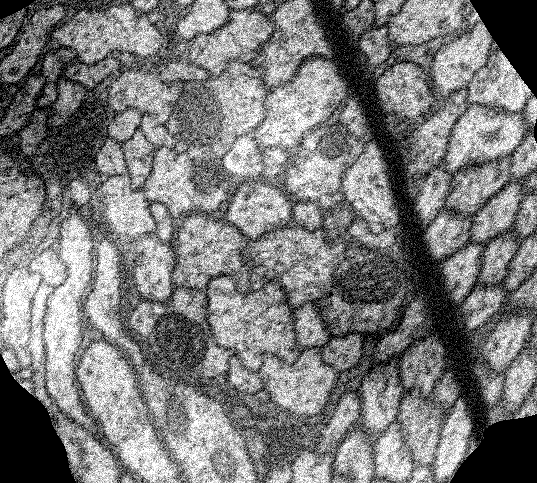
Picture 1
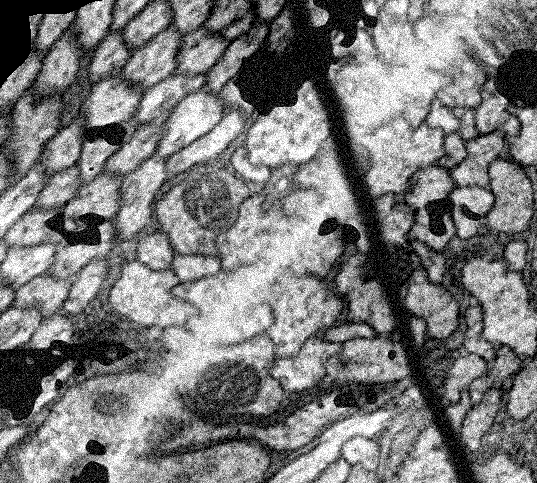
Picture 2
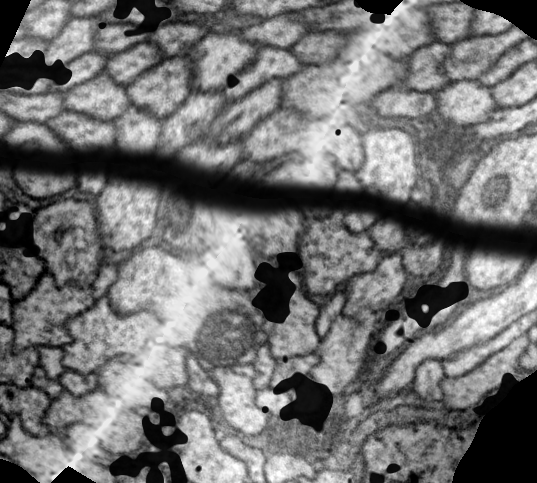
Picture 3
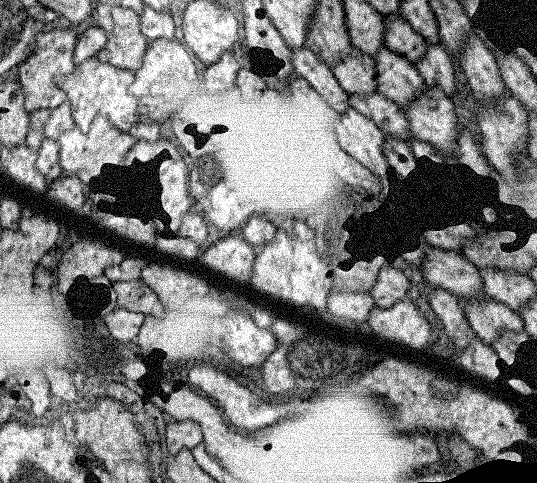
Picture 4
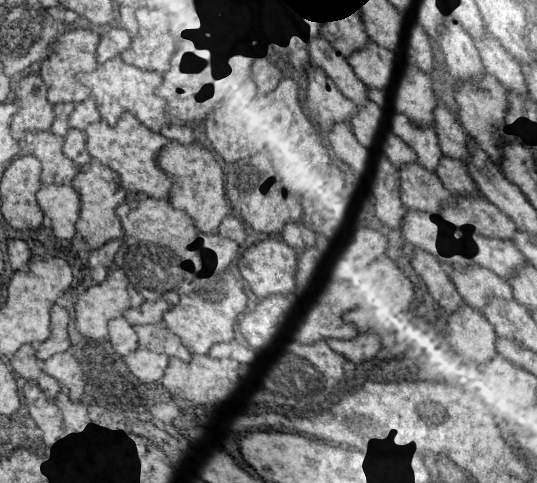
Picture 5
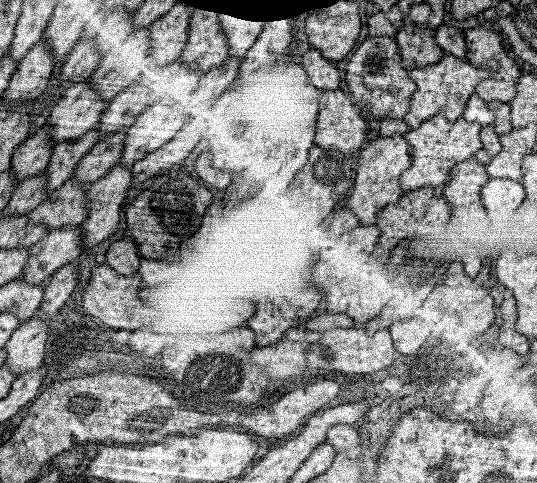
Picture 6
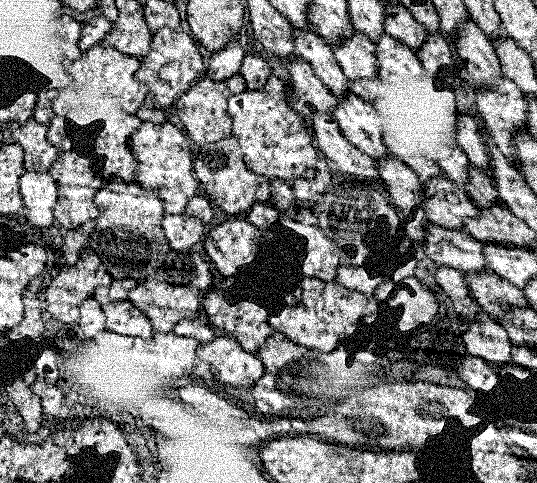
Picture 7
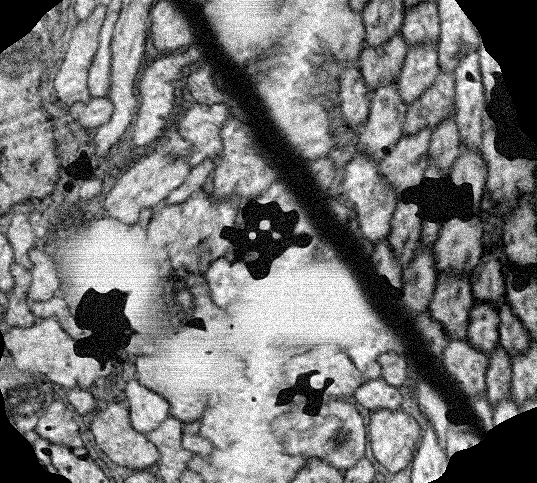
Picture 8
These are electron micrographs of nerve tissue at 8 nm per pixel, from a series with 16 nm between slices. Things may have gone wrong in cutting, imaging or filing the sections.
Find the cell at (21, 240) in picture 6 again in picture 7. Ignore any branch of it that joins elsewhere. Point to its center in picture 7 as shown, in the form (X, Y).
(496, 227)

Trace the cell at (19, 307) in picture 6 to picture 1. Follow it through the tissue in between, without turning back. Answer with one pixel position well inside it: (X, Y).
(353, 460)

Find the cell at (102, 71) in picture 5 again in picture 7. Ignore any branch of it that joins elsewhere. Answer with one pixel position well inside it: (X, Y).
(101, 72)

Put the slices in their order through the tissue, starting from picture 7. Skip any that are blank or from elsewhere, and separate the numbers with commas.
7, 1, 4, 5, 3, 2, 8, 6

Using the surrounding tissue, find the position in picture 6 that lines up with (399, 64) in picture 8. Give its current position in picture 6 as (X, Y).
(10, 284)

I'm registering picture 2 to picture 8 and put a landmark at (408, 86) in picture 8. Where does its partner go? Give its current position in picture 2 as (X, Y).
(40, 260)

